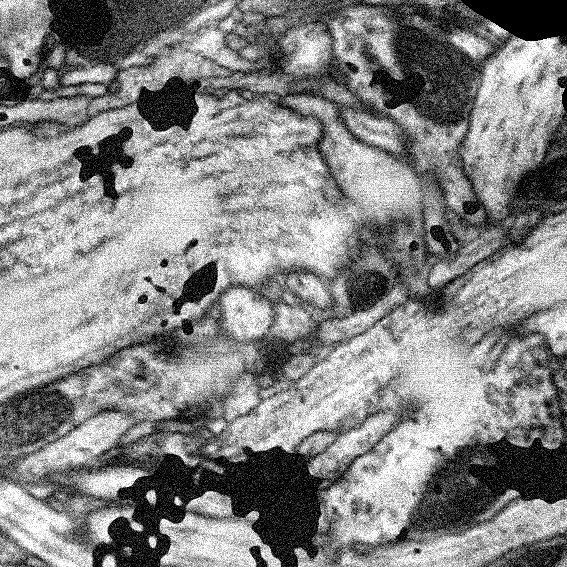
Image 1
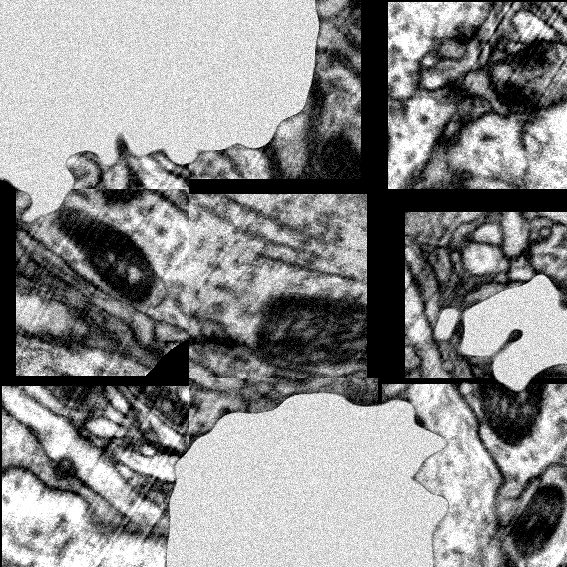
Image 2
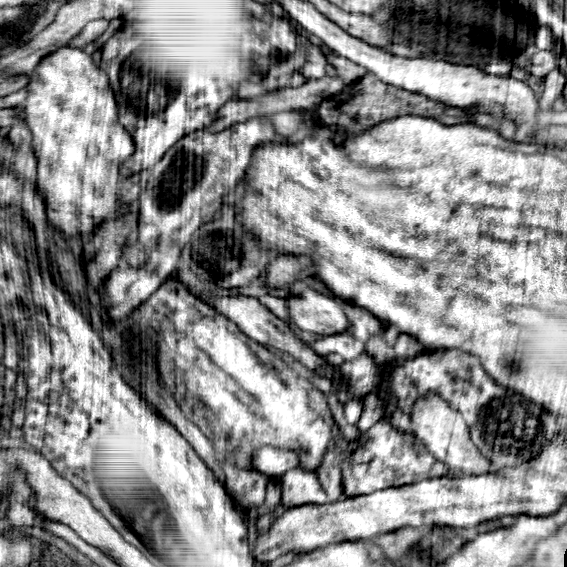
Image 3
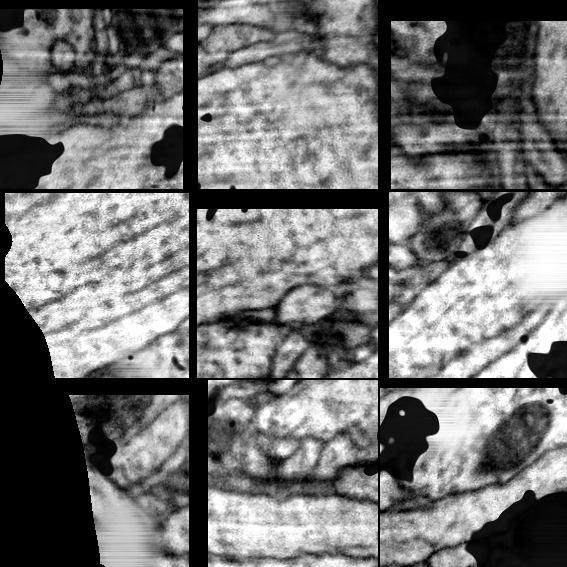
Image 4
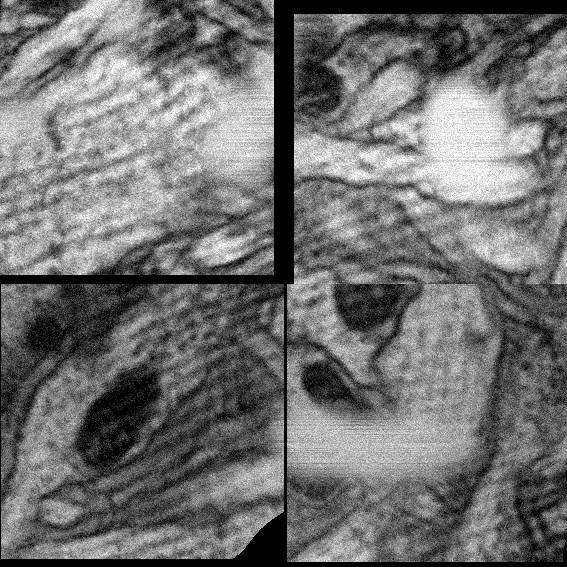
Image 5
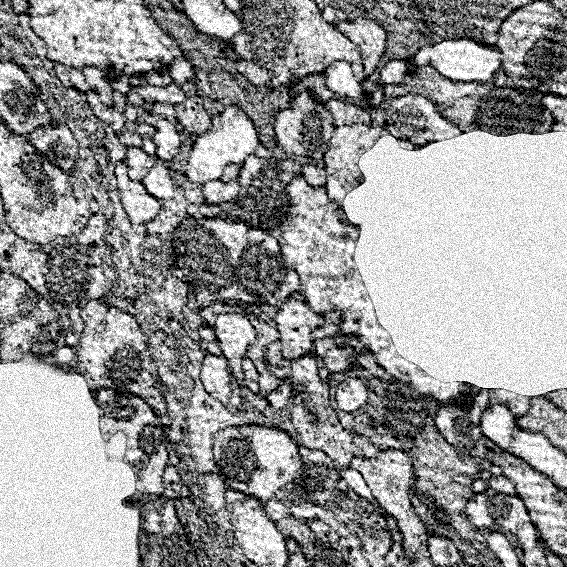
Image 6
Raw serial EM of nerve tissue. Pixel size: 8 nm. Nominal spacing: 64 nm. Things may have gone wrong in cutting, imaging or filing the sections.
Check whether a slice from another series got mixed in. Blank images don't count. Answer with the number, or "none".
6

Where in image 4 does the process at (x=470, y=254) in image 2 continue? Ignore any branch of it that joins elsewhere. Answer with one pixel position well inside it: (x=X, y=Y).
(x=341, y=451)

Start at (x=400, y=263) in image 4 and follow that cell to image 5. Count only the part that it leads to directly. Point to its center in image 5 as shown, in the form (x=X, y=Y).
(x=225, y=198)

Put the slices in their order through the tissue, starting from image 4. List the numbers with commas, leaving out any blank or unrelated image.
4, 1, 3, 5, 2

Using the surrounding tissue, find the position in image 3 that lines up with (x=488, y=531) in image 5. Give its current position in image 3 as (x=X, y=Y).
(x=60, y=342)

